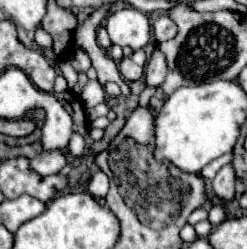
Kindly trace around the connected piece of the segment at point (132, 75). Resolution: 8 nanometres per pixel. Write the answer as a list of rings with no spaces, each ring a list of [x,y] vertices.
[[[124,57],[124,59],[120,61],[118,69],[120,69],[120,73],[122,73],[122,77],[124,77],[126,81],[138,81],[138,79],[144,75],[144,67],[136,65],[130,57]]]

